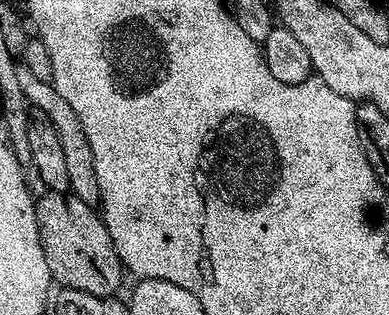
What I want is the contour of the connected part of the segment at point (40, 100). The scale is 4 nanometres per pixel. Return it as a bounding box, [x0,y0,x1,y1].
[17,64,101,207]

